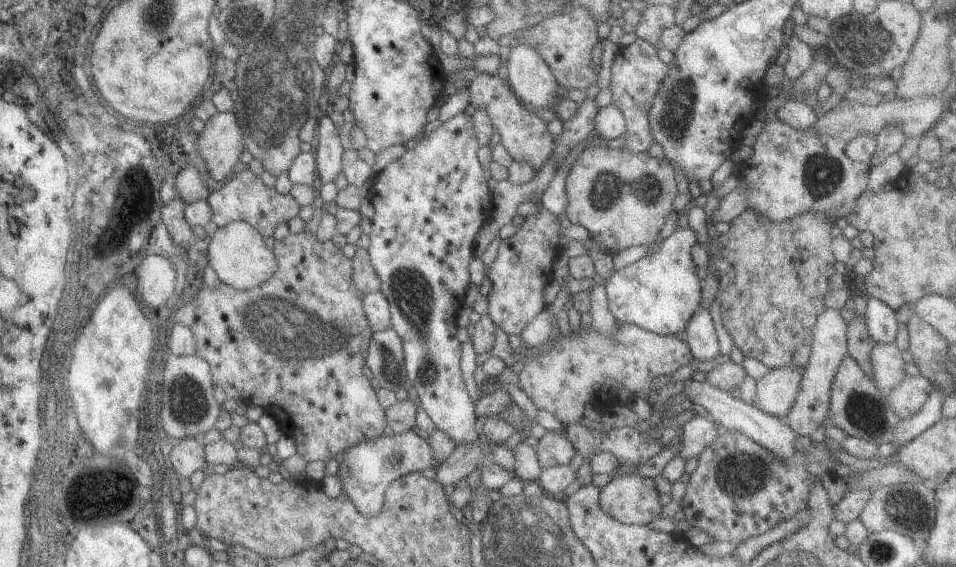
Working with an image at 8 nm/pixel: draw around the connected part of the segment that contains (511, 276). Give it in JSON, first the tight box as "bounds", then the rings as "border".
{"bounds":[485,210,562,335],"border":[[[543,210],[543,228],[535,230],[535,228],[527,227],[527,223],[519,225],[505,240],[499,242],[497,248],[497,256],[493,259],[490,266],[486,267],[486,276],[491,282],[491,290],[485,298],[486,302],[486,315],[491,318],[495,326],[499,327],[505,334],[519,335],[525,326],[533,319],[535,314],[538,314],[543,308],[549,304],[542,298],[542,291],[545,284],[549,282],[551,262],[561,252],[562,248],[559,243],[559,228],[557,215],[550,214],[547,210]]]}

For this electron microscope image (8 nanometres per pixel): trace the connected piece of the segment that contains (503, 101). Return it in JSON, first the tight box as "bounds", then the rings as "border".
{"bounds":[465,72,554,170],"border":[[[477,72],[469,80],[469,86],[465,90],[467,90],[471,106],[476,111],[487,114],[489,124],[499,135],[499,143],[505,148],[511,159],[525,162],[525,164],[533,166],[533,170],[537,170],[539,166],[545,164],[552,155],[554,140],[551,139],[542,120],[515,98],[515,94],[511,92],[505,79],[501,79],[497,73]]]}

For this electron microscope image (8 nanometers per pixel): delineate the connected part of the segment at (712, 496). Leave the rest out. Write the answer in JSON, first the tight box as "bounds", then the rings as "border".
{"bounds":[680,431,839,543],"border":[[[729,431],[726,434],[717,434],[709,446],[705,446],[697,456],[697,466],[689,474],[685,486],[685,496],[681,498],[680,510],[685,515],[685,522],[690,527],[699,528],[701,532],[709,534],[713,541],[730,541],[741,543],[745,540],[769,531],[779,522],[793,518],[795,514],[807,507],[809,486],[819,481],[823,472],[835,470],[839,463],[832,459],[832,450],[822,440],[817,444],[806,445],[803,450],[793,450],[789,458],[777,458],[763,446],[754,444],[747,436],[738,431]]]}

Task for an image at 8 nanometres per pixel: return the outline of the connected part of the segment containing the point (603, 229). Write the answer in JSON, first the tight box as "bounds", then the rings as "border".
{"bounds":[564,146,678,252],"border":[[[590,146],[573,160],[564,181],[565,216],[571,225],[585,228],[609,252],[651,244],[671,212],[678,193],[671,164],[651,158],[646,151]]]}

